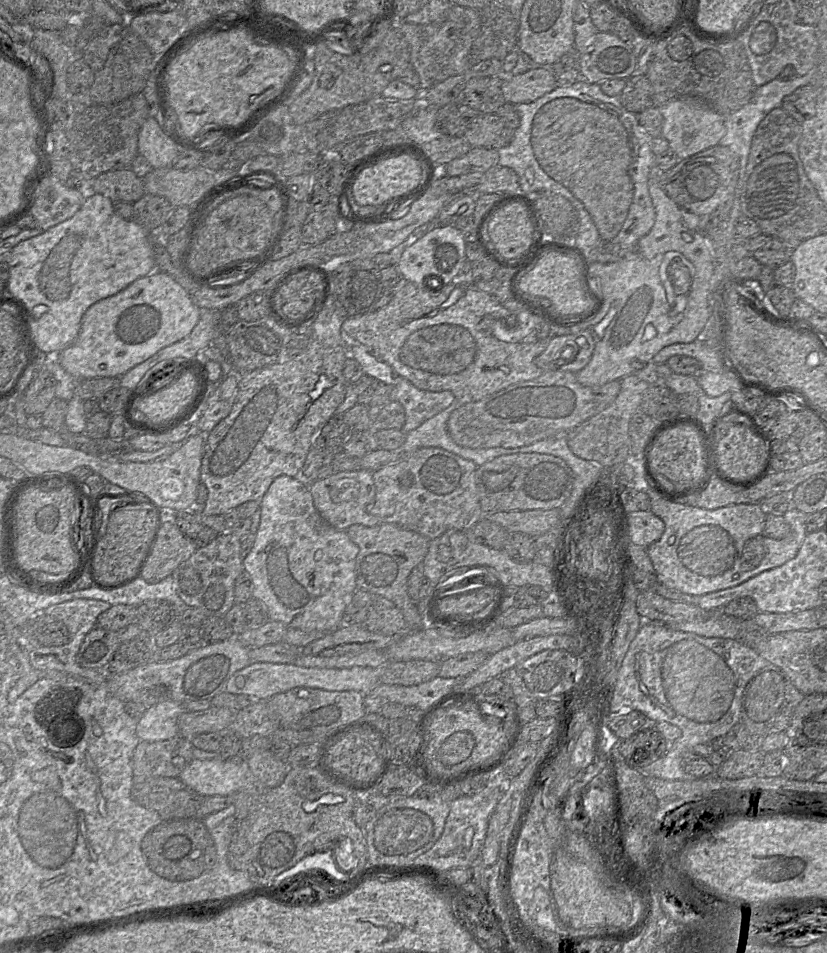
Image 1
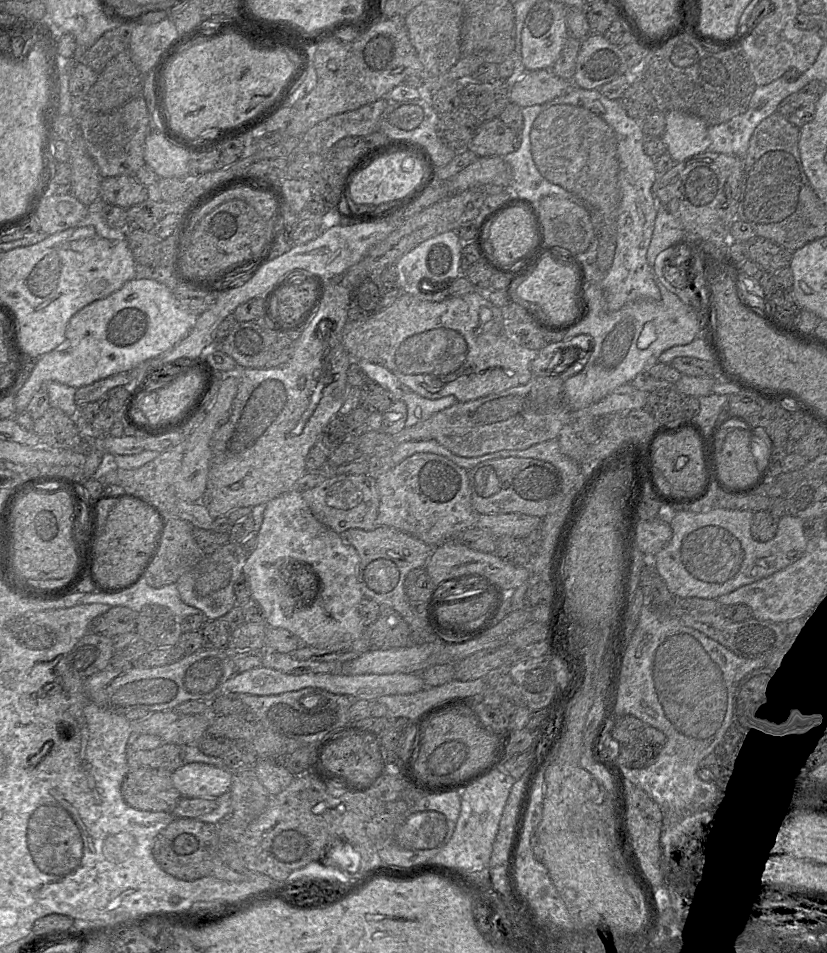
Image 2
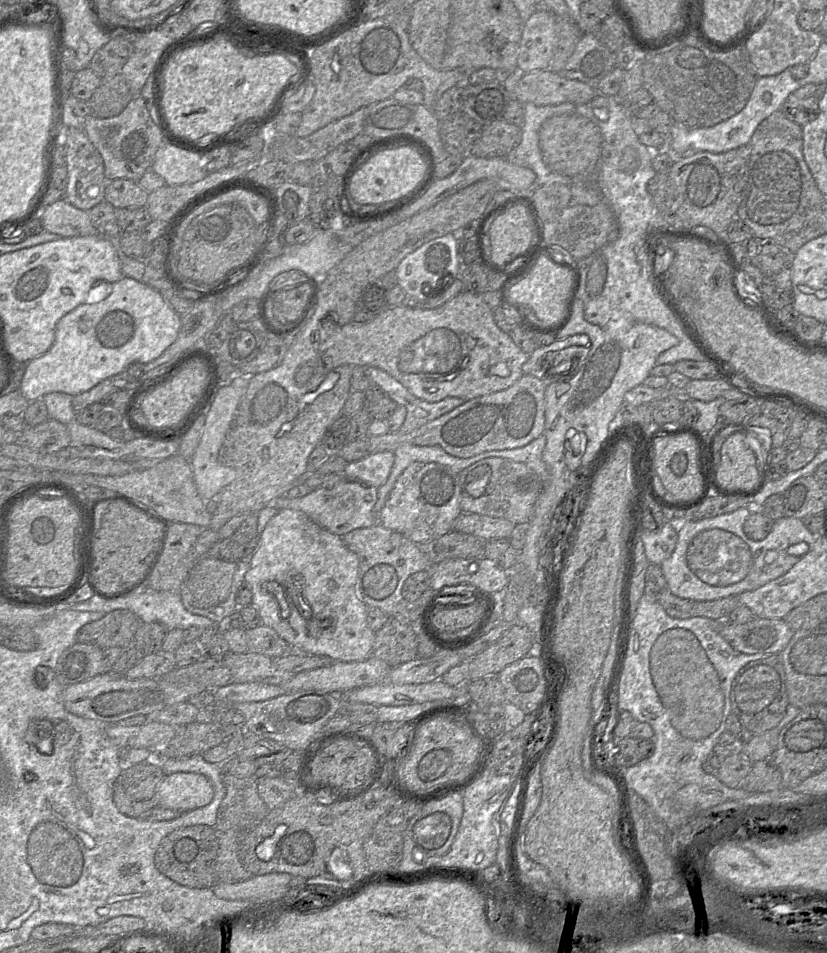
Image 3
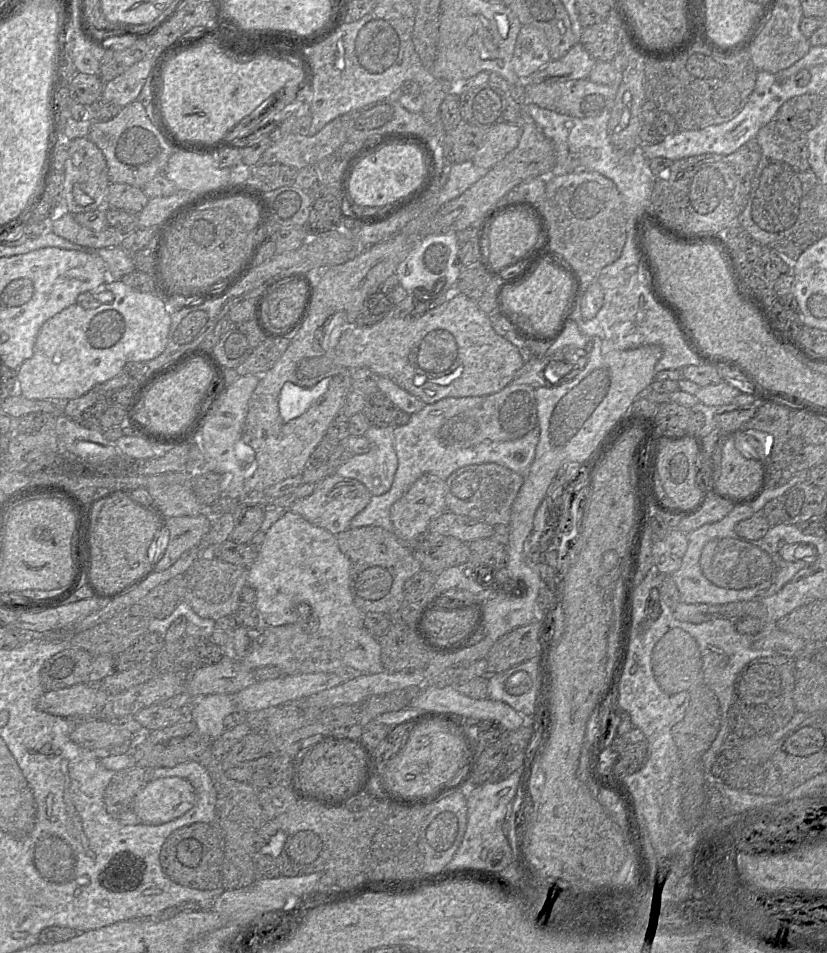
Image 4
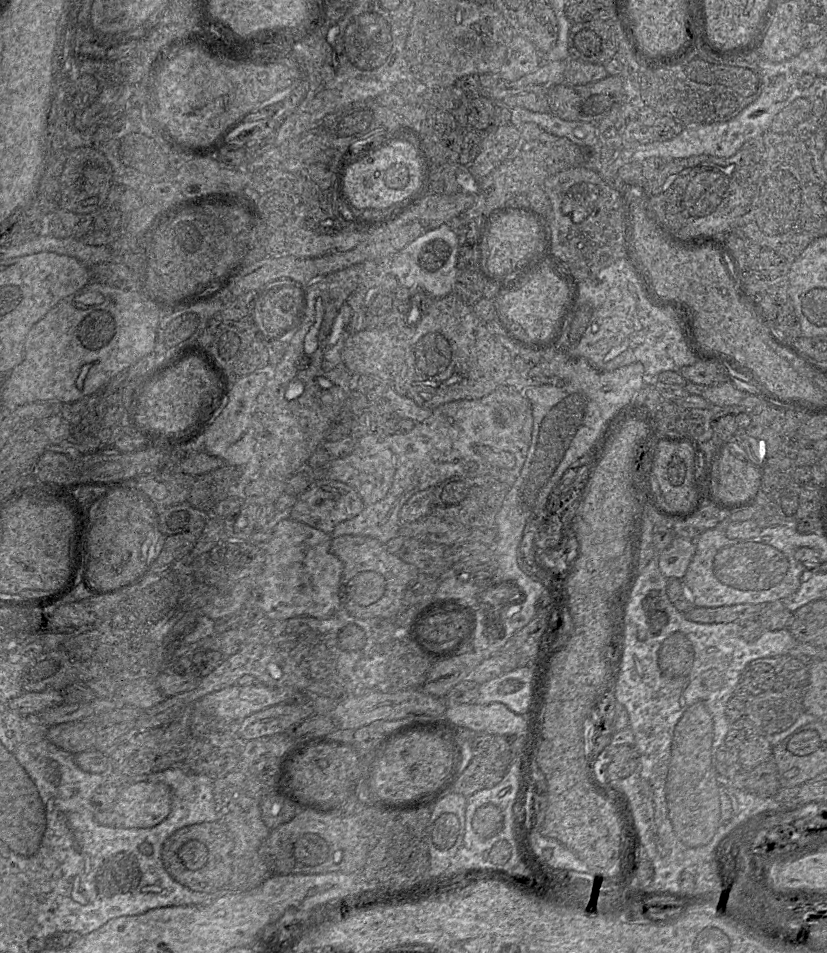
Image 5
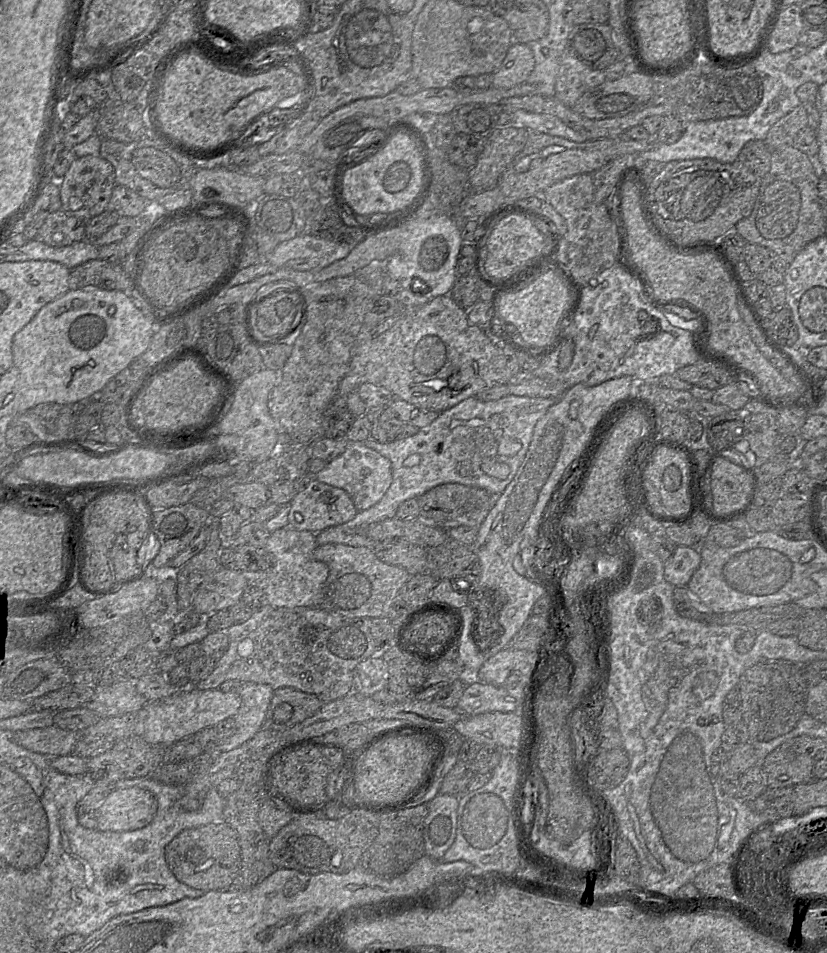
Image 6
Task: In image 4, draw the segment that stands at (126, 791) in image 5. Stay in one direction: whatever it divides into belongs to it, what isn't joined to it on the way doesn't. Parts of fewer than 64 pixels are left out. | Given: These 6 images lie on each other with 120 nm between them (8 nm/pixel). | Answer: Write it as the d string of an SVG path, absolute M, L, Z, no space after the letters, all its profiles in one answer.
M179 777L158 778L139 790L132 810L142 824L159 825L181 817L195 802L196 792L189 781Z

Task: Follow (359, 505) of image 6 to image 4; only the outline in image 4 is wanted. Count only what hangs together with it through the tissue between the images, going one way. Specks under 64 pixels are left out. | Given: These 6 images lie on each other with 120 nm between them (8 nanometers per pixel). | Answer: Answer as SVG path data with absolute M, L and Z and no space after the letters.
M369 427L365 437L372 444L371 450L352 456L335 473L362 483L372 497L381 496L390 490L398 467L393 428Z

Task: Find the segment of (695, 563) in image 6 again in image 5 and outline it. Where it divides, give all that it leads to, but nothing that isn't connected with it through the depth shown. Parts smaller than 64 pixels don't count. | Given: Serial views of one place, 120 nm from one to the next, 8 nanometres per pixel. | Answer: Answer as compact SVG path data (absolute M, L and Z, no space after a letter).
M675 536L669 547L657 552L661 573L666 578L682 579L695 552L695 541Z

